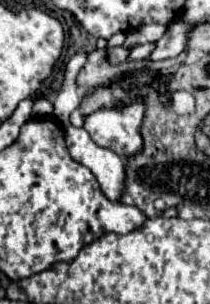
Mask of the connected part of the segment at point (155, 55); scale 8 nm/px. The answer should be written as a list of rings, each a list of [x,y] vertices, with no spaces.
[[[181,19],[179,21],[173,21],[169,25],[169,33],[165,33],[157,43],[155,43],[155,49],[151,51],[149,59],[151,61],[159,61],[159,59],[169,59],[169,57],[175,57],[179,55],[185,45],[187,45],[187,33],[191,31],[193,27],[183,23]]]

